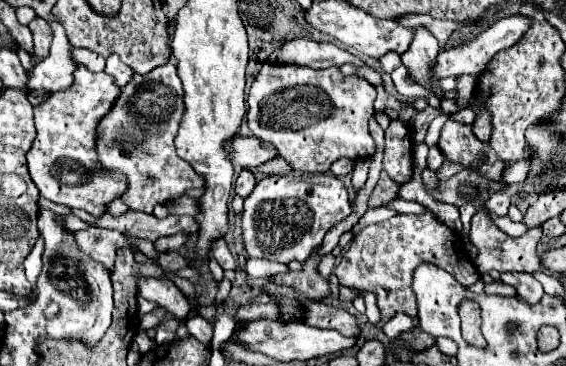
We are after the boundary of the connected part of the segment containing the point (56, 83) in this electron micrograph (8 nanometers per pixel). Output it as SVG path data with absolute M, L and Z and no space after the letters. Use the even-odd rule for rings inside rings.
M51 21L49 25L55 37L51 45L51 53L45 61L41 61L41 65L37 65L29 73L29 81L27 81L29 91L35 91L35 89L59 91L59 89L67 89L73 81L75 61L69 53L69 41L65 37L65 29L57 21Z

